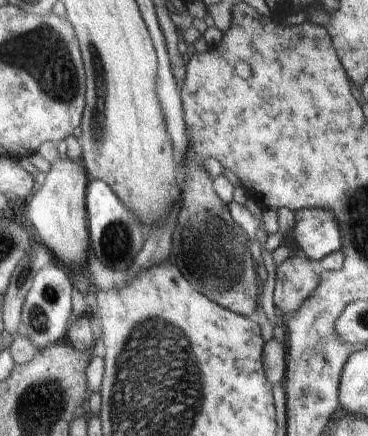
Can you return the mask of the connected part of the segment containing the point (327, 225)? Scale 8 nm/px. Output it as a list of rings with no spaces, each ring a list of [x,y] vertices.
[[[304,208],[295,214],[294,241],[306,258],[320,261],[342,249],[338,222],[328,210]]]

